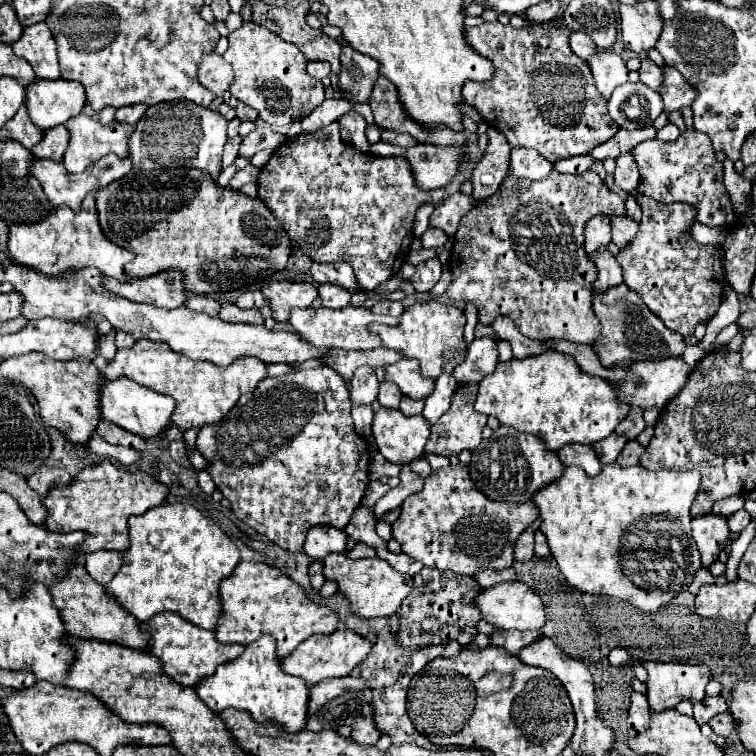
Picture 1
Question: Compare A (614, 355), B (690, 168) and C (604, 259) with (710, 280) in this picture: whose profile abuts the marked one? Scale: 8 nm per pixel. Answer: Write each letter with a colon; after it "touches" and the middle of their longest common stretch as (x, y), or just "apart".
A: touches (651, 310)
B: touches (672, 202)
C: touches (621, 268)

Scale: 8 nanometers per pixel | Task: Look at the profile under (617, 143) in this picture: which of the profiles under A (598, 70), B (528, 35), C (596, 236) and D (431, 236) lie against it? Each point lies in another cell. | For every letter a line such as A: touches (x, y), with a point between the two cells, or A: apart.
A: apart
B: touches (604, 142)
C: apart
D: apart

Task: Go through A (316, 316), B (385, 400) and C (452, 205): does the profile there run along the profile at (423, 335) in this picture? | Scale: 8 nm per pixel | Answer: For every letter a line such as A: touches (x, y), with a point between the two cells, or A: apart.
A: touches (381, 323)
B: apart
C: apart

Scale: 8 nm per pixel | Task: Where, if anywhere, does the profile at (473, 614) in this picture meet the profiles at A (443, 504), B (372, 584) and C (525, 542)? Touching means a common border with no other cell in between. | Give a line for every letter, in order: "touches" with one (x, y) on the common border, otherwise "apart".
A: touches (449, 570)
B: touches (407, 595)
C: apart

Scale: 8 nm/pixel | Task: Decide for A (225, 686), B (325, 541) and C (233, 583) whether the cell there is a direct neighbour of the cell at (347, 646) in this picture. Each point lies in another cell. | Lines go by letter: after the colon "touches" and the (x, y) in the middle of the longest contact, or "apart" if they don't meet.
A: touches (293, 674)
B: apart
C: touches (307, 639)

